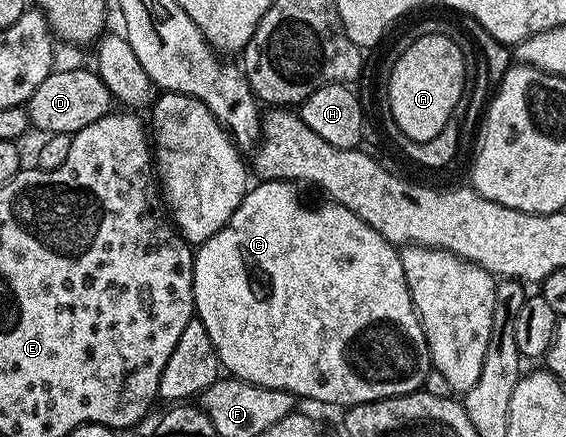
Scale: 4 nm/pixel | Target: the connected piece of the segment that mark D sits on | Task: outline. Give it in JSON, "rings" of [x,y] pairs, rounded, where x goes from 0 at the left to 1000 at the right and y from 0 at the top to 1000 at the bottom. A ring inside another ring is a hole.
{"rings":[[[97,158],[55,215],[46,247],[57,293],[71,291],[76,304],[127,311],[134,300],[150,295],[150,286],[164,286],[164,277],[186,268],[198,252],[196,236],[200,238],[196,211],[175,183],[166,160],[104,162]]]}

